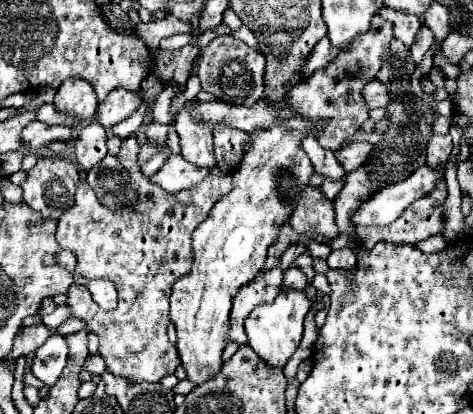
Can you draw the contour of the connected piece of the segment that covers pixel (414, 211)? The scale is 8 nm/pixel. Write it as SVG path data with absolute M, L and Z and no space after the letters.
M437 183L439 187L435 187L429 195L417 199L415 203L411 203L403 215L393 223L393 225L387 225L387 227L355 227L355 235L357 239L361 241L363 247L375 247L375 243L379 243L381 239L383 241L391 241L391 243L409 243L409 245L417 245L419 241L431 237L431 235L437 235L441 233L443 229L443 201L447 197L447 187L445 183Z

